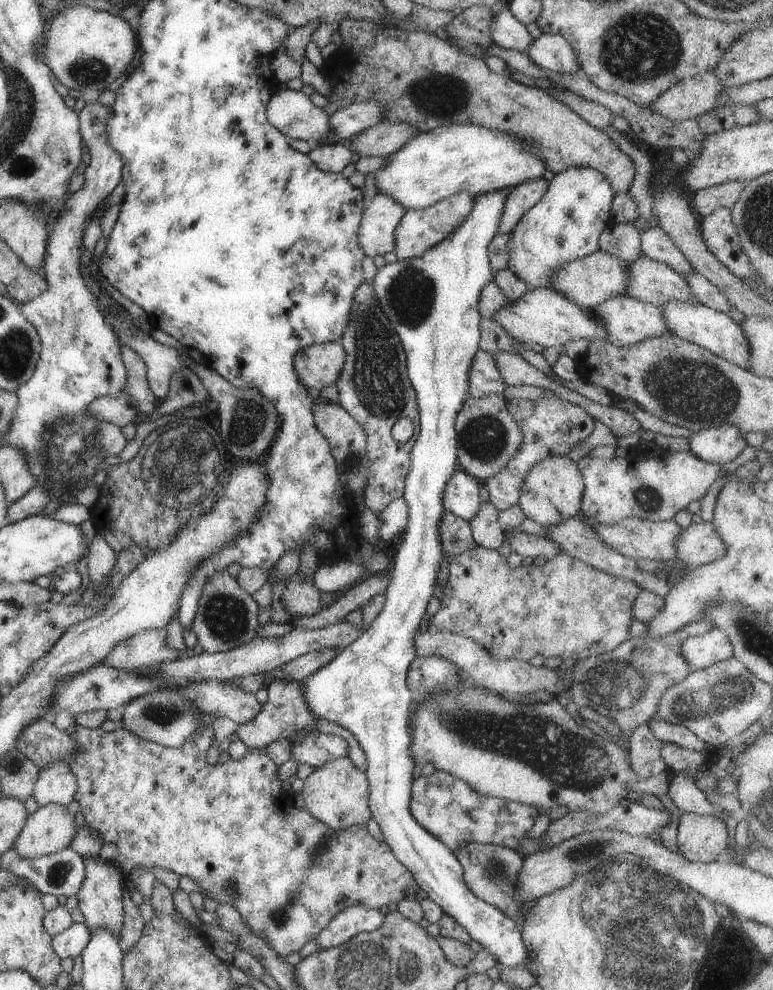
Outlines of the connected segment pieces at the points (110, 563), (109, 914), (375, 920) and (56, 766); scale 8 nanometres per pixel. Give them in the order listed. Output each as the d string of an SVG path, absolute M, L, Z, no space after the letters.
M98 530L87 550L87 559L91 583L95 586L97 598L117 559L117 553L101 536L100 530Z
M100 856L83 857L85 864L85 877L77 892L78 907L85 918L85 924L91 934L96 929L108 929L118 938L123 923L123 891L125 889L126 875L114 863L102 859Z
M362 903L350 905L334 916L328 926L320 931L320 949L338 946L358 933L373 933L384 923L385 914L380 909L370 908Z
M56 761L39 771L33 797L39 806L59 804L67 807L75 800L77 780L71 766L64 761Z

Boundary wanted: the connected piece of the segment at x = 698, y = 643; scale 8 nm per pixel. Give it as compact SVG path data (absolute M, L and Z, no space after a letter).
M712 629L683 641L681 653L693 671L733 657L733 646L723 630Z

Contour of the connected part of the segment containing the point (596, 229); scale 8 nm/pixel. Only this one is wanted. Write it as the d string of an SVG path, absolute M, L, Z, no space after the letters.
M571 166L555 174L544 196L522 218L512 231L507 247L509 248L509 266L518 278L524 279L529 288L548 287L553 284L553 274L559 266L567 262L588 256L599 250L598 237L603 230L612 226L613 217L610 206L615 196L609 180L593 167Z

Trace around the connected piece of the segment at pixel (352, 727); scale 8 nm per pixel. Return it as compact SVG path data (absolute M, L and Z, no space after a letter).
M510 185L500 190L476 195L473 198L474 202L472 208L470 209L470 214L468 214L468 216L460 223L460 226L448 234L444 240L441 240L438 244L436 244L436 246L432 246L432 248L428 249L422 256L406 260L398 259L394 263L386 263L383 268L377 270L377 274L372 281L377 296L377 301L380 303L383 313L390 319L390 322L393 324L393 327L399 334L402 346L404 347L407 356L407 371L409 374L409 381L412 383L412 386L416 391L417 403L420 411L420 426L419 430L416 432L416 442L410 451L411 465L408 476L406 477L405 493L403 494L403 497L406 499L409 508L409 517L407 525L404 528L404 542L400 544L400 548L398 548L398 552L396 552L394 566L390 570L391 583L384 593L386 595L386 600L383 609L380 611L380 614L378 614L378 616L369 624L368 628L366 628L366 630L364 630L364 632L360 635L360 638L357 638L352 644L346 645L328 664L320 667L316 672L314 672L314 674L311 674L307 679L305 679L305 687L303 690L307 706L317 719L326 718L326 720L329 720L330 722L336 722L336 724L346 728L346 730L352 732L352 734L358 740L362 750L364 750L367 756L367 769L365 770L365 773L367 774L367 779L369 782L369 807L371 810L371 816L380 826L380 830L383 834L383 840L388 843L388 846L390 846L392 852L396 855L398 862L401 862L406 868L408 868L408 870L410 870L414 880L416 881L416 884L422 890L424 890L428 898L436 902L436 904L440 906L444 912L448 913L450 916L453 916L462 926L464 926L472 939L478 941L486 950L489 950L489 953L493 957L496 957L497 964L500 964L500 967L508 967L509 969L514 967L526 967L525 964L528 960L528 953L521 935L520 926L518 926L515 920L510 918L508 914L504 914L504 912L502 912L499 908L484 902L484 899L478 898L472 892L472 890L470 890L470 887L463 879L463 866L456 858L456 855L439 838L436 838L433 834L430 834L423 826L420 826L420 823L412 816L410 810L410 801L411 786L413 783L412 770L414 770L415 762L412 758L410 750L411 740L409 735L409 716L411 715L413 692L407 685L407 674L410 663L414 660L414 657L417 656L413 638L416 634L416 631L418 631L422 616L426 613L426 605L433 596L434 586L438 583L436 580L438 566L440 566L442 557L446 555L443 551L443 546L440 540L439 524L441 518L443 517L443 512L446 511L443 505L444 489L446 488L446 485L448 485L452 474L454 474L455 470L459 468L455 416L456 413L458 413L461 409L461 406L463 405L463 402L466 400L467 396L469 396L469 372L475 354L479 351L478 342L480 340L480 320L482 320L482 316L479 311L479 298L482 289L493 280L493 272L488 254L488 245L490 242L492 242L492 239L494 236L496 236L496 233L498 233L498 225L500 222L500 217L502 216L504 202L506 202L506 197L511 193L513 188L514 187Z

